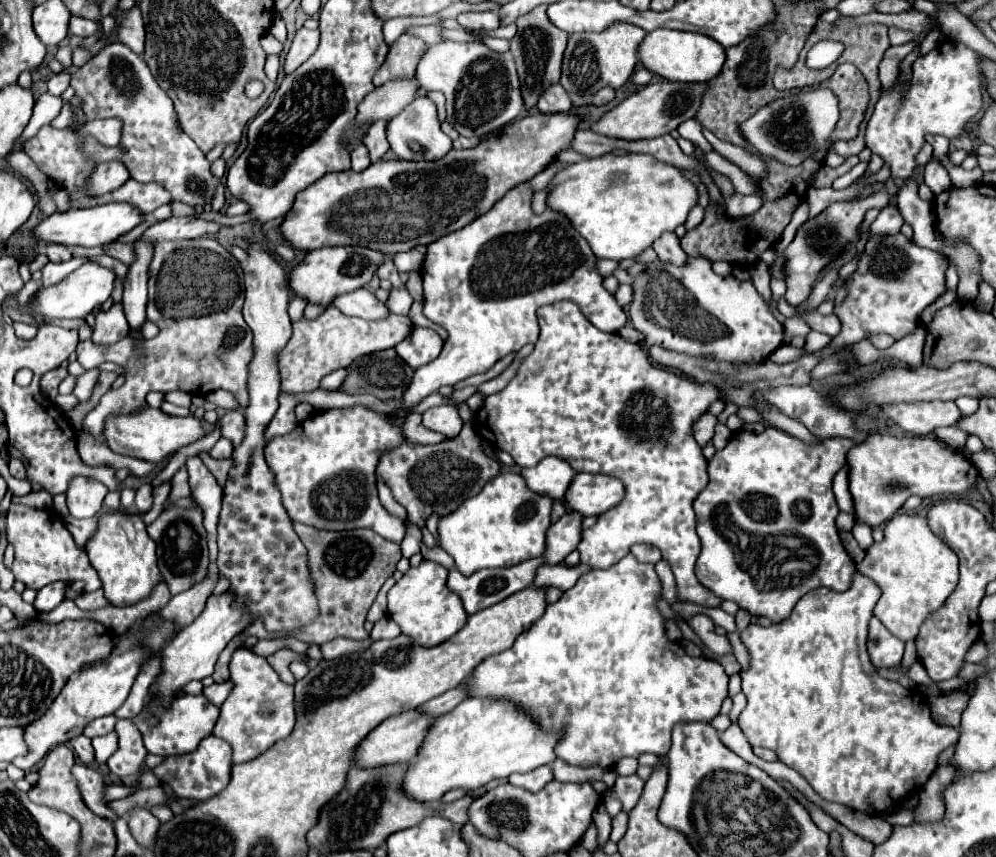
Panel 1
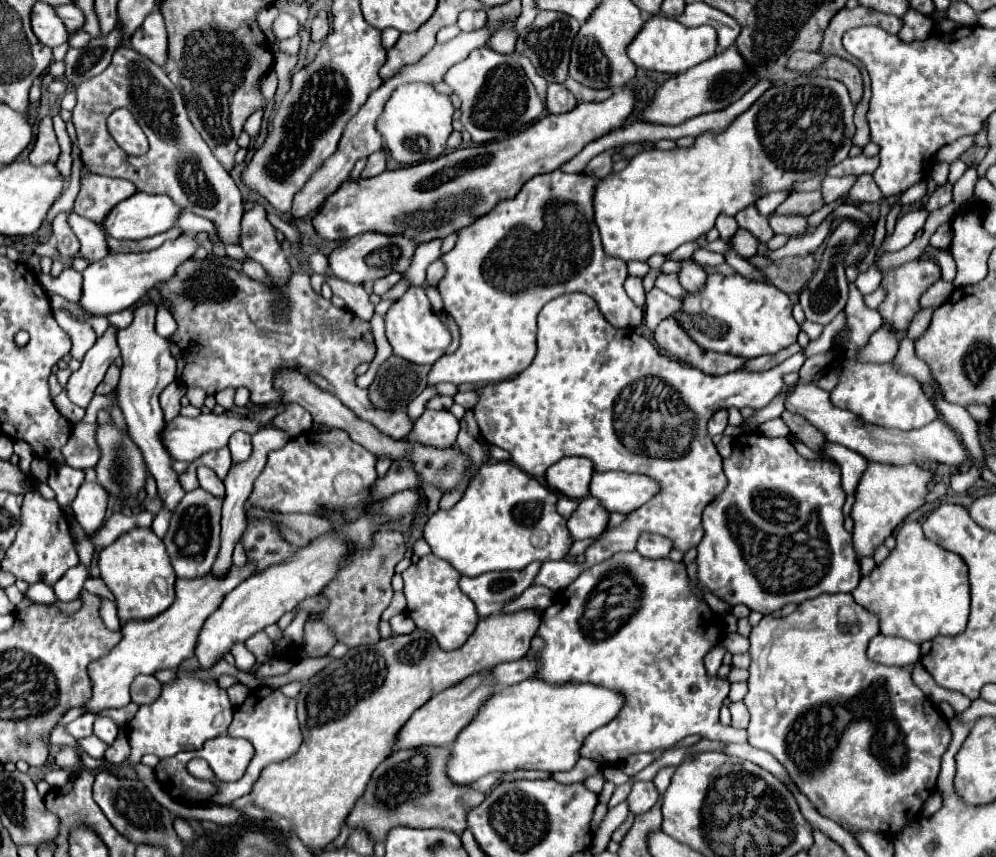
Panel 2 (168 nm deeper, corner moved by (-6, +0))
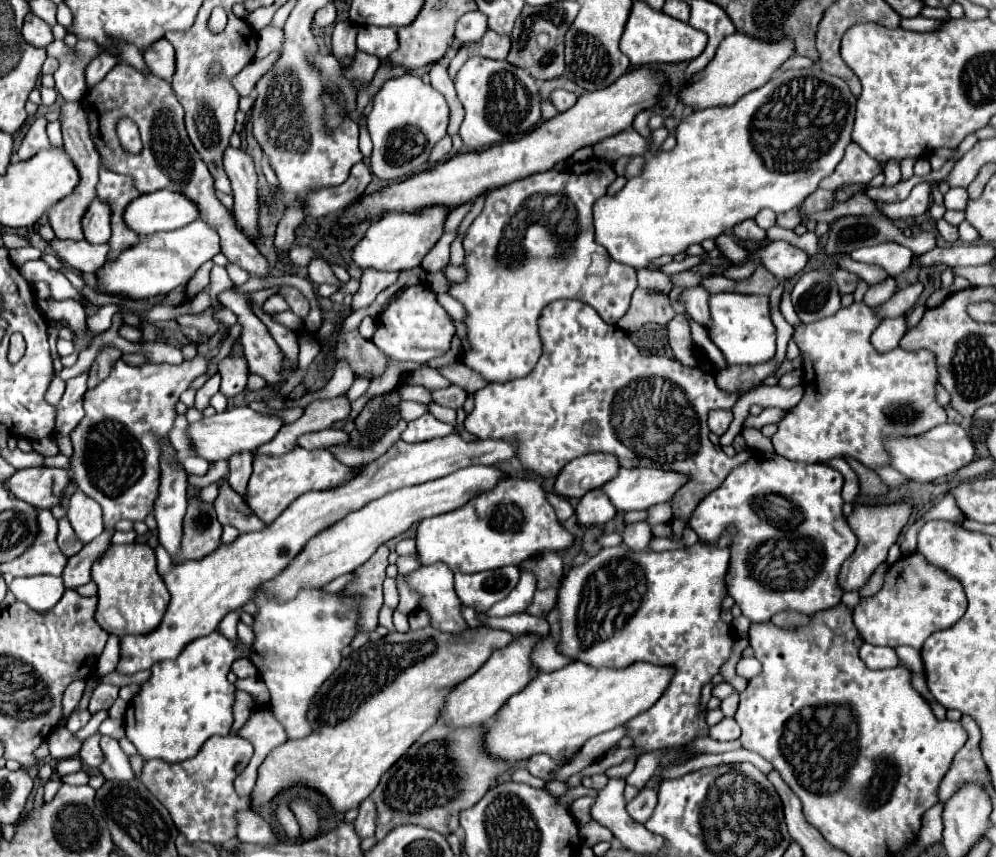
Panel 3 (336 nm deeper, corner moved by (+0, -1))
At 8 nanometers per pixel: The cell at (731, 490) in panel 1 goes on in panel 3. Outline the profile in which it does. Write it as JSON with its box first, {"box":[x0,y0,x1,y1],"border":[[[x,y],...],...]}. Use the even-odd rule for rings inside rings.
{"box":[690,454,856,622],"border":[[[752,454],[744,464],[736,466],[724,484],[704,498],[690,518],[690,528],[698,534],[700,542],[714,544],[728,528],[734,528],[730,542],[730,566],[726,572],[728,594],[736,600],[742,614],[752,622],[766,622],[780,610],[798,610],[800,614],[814,614],[836,606],[842,600],[844,590],[838,588],[838,574],[844,560],[856,548],[856,536],[842,516],[842,484],[844,478],[838,470],[826,464],[806,464],[792,462],[782,456],[762,458]],[[794,542],[802,542],[804,550],[794,550]],[[760,564],[760,582],[752,576],[754,568]]]}

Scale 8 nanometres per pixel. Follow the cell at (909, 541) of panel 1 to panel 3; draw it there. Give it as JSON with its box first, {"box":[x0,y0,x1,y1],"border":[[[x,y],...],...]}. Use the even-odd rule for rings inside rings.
{"box":[854,554,966,648],"border":[[[904,554],[884,574],[882,590],[870,598],[862,598],[854,610],[854,624],[862,634],[864,642],[876,646],[912,646],[922,648],[926,638],[938,630],[948,630],[966,612],[966,596],[962,584],[950,578],[944,570],[930,566],[922,554]]]}

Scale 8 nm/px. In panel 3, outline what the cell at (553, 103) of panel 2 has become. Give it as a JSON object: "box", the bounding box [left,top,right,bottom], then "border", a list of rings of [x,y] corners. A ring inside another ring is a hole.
{"box":[550,90,578,112],"border":[[[552,90],[552,94],[550,94],[550,102],[554,104],[554,108],[558,112],[566,112],[568,108],[572,108],[576,104],[576,100],[578,100],[576,94],[566,92],[566,90]]]}

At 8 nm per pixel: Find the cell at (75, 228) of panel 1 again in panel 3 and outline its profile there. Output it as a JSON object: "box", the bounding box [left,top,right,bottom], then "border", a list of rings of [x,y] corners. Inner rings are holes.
{"box":[126,190,198,238],"border":[[[158,190],[150,194],[140,194],[126,206],[126,224],[140,238],[154,234],[176,230],[186,226],[198,218],[198,208],[182,194],[174,194],[170,190]]]}

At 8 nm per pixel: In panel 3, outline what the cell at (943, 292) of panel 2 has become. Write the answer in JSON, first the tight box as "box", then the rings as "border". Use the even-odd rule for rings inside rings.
{"box":[876,282,924,318],"border":[[[916,282],[916,284],[912,284],[904,290],[896,292],[888,302],[878,306],[876,310],[882,318],[886,318],[886,316],[906,316],[916,306],[916,300],[920,298],[922,290],[924,290],[924,286],[920,282]]]}

